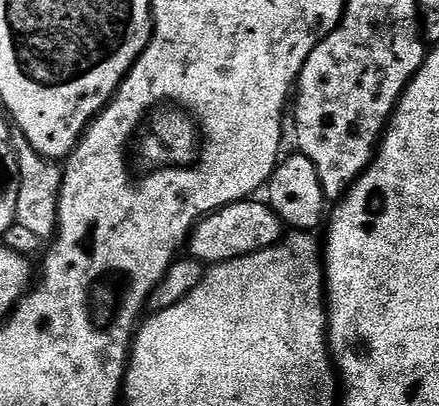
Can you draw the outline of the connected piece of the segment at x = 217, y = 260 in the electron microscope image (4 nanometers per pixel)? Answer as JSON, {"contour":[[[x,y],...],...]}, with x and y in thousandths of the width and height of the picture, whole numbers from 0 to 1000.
{"contour":[[[588,488],[549,493],[535,502],[492,517],[481,532],[453,542],[433,576],[428,621],[440,638],[465,655],[508,650],[592,616],[610,616],[624,601],[640,601],[647,589],[642,539],[617,517],[613,500],[588,495]]]}

